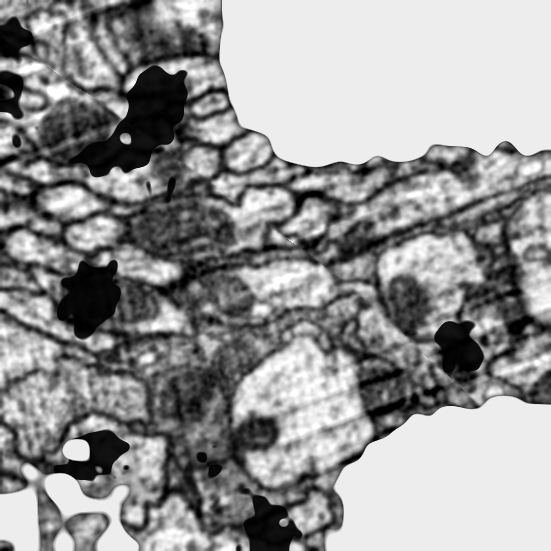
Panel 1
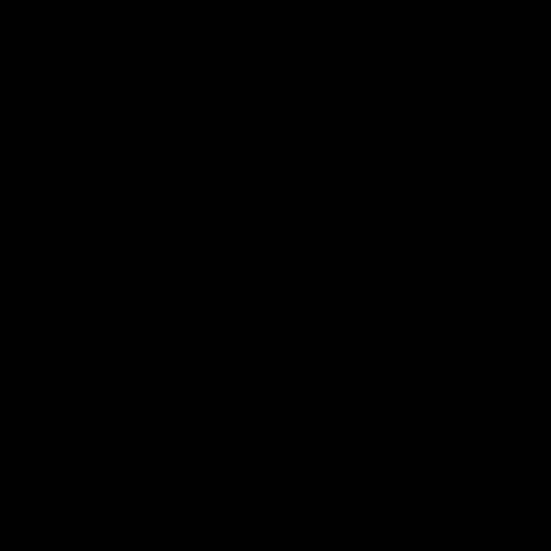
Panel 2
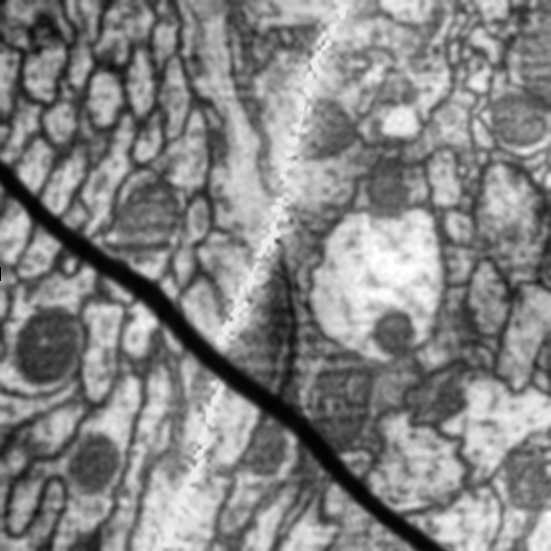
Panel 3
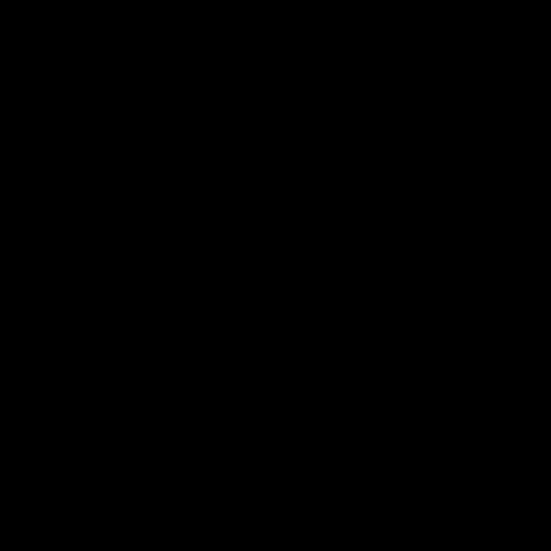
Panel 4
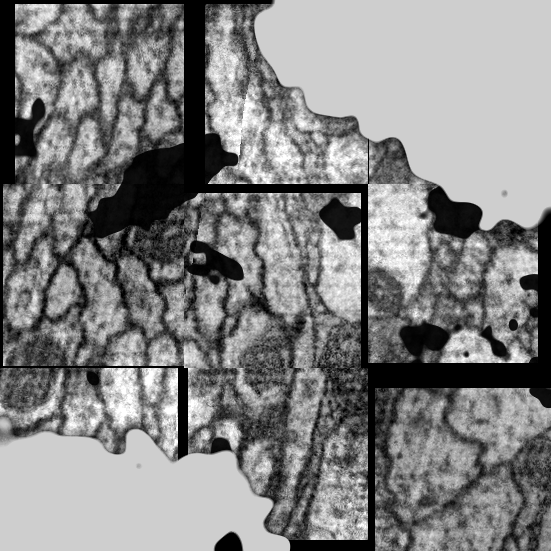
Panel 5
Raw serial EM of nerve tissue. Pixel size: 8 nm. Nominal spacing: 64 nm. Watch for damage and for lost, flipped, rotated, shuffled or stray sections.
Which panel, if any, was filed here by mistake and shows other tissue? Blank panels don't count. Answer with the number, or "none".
none

